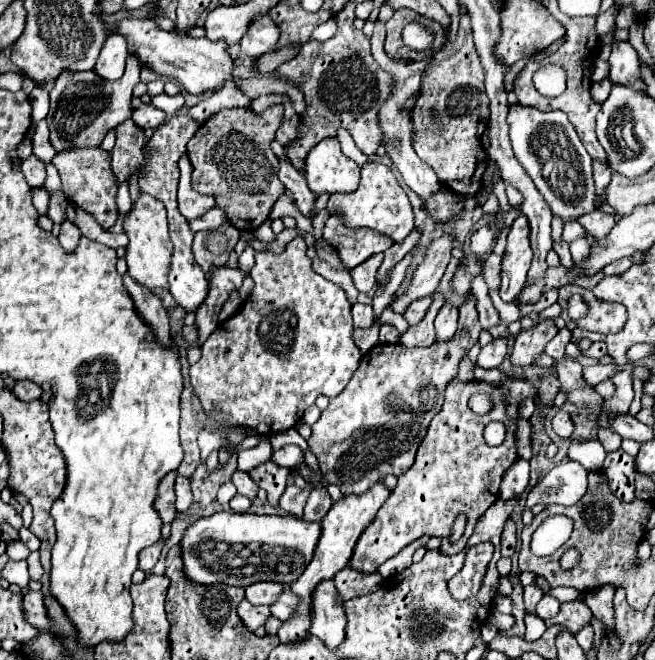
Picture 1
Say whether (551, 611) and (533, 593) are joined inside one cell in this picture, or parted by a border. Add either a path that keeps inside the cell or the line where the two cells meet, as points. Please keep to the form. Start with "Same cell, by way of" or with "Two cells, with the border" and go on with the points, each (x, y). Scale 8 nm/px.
Two cells, with the border (535, 615), (535, 608), (537, 607), (539, 600), (541, 600), (541, 598), (545, 594)

